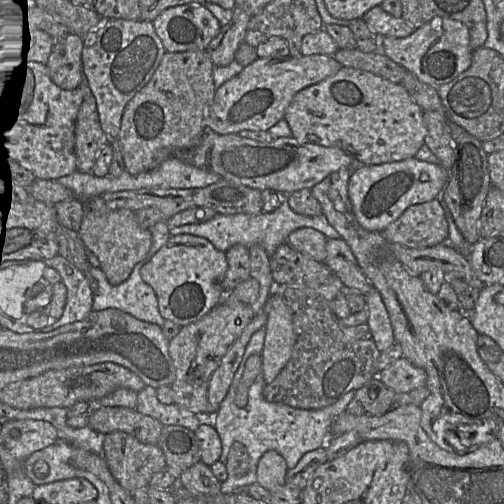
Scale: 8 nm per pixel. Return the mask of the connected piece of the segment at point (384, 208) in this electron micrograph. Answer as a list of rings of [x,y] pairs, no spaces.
[[[416,158],[379,165],[356,165],[348,183],[348,196],[359,225],[367,231],[383,232],[412,205],[439,199],[448,181],[448,171],[439,163]]]

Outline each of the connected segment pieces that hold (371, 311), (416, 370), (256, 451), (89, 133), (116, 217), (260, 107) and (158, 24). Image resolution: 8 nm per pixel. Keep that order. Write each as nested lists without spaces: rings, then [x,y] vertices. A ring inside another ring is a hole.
[[[374,287],[364,295],[364,298],[368,311],[367,326],[377,349],[383,352],[395,343],[389,314],[380,293]]]
[[[401,357],[379,372],[378,379],[385,386],[399,394],[424,387],[427,374],[422,368],[413,365],[408,359]]]
[[[262,327],[250,338],[229,390],[218,410],[211,418],[211,423],[217,431],[222,444],[221,455],[219,457],[220,462],[223,464],[226,463],[225,457],[228,455],[229,449],[235,441],[242,443],[249,455],[248,471],[242,476],[228,476],[221,483],[220,493],[224,495],[243,490],[249,485],[256,483],[259,459],[268,450],[278,452],[285,459],[287,468],[293,469],[305,453],[325,446],[330,437],[330,428],[334,419],[345,411],[355,395],[355,391],[349,391],[334,404],[321,409],[300,409],[282,403],[269,402],[263,395],[266,382],[261,371],[249,388],[246,406],[243,408],[238,407],[235,404],[235,395],[245,369],[246,361],[253,354],[261,355],[264,340],[265,328]]]
[[[85,79],[79,89],[83,93],[83,101],[75,123],[77,171],[92,173],[98,152],[109,144],[110,138],[101,128],[96,101]]]
[[[86,208],[78,234],[87,251],[97,256],[100,269],[111,285],[126,281],[134,266],[143,261],[153,243],[152,233],[142,228],[135,217],[135,212],[127,209],[97,214]]]
[[[327,55],[258,58],[216,89],[207,128],[220,135],[269,130],[284,118],[287,107],[299,91],[335,75],[341,67],[333,56]]]
[[[204,4],[170,7],[152,23],[166,52],[205,51],[221,29]]]

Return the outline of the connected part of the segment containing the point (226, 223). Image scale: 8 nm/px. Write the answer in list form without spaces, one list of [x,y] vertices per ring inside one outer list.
[[[283,198],[279,208],[271,213],[259,214],[216,214],[210,220],[199,224],[186,224],[170,228],[170,235],[191,234],[209,240],[219,251],[227,252],[235,245],[251,248],[259,245],[271,256],[276,249],[287,242],[289,235],[300,228],[313,228],[329,239],[339,239],[339,233],[329,224],[326,216],[305,216],[294,212],[287,199]]]

